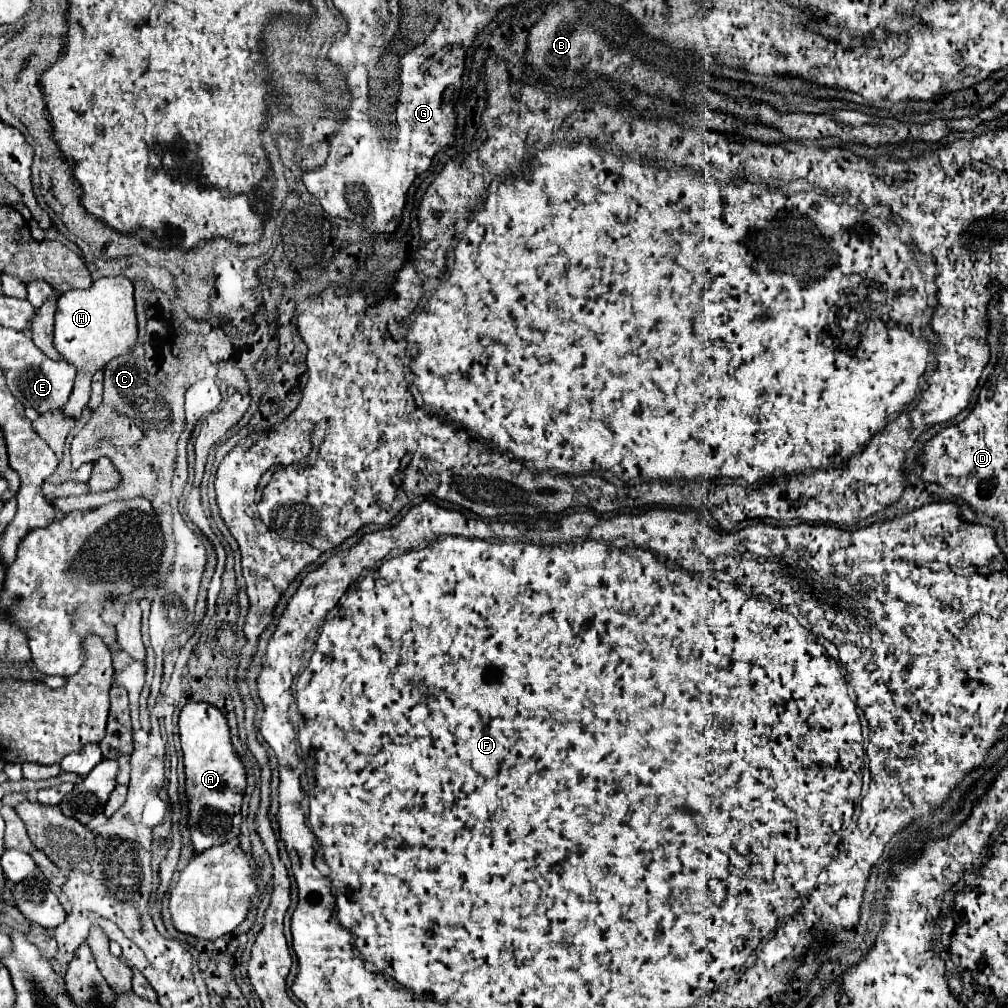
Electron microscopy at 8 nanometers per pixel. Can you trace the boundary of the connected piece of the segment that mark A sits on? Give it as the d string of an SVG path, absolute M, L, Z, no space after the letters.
M188 702L178 720L180 742L186 766L188 832L194 854L224 844L240 834L240 804L246 788L246 772L230 742L230 728L224 714L206 702Z

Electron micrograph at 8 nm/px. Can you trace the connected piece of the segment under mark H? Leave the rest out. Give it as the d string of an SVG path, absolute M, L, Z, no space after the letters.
M114 276L114 278L100 278L96 280L88 290L68 290L60 294L58 308L56 308L56 322L54 322L54 348L60 352L60 356L66 362L72 362L78 370L74 390L68 398L68 402L62 408L64 418L80 418L82 410L88 404L90 398L90 382L96 370L102 370L112 358L126 354L136 342L136 312L134 312L134 288L132 282L126 276Z

